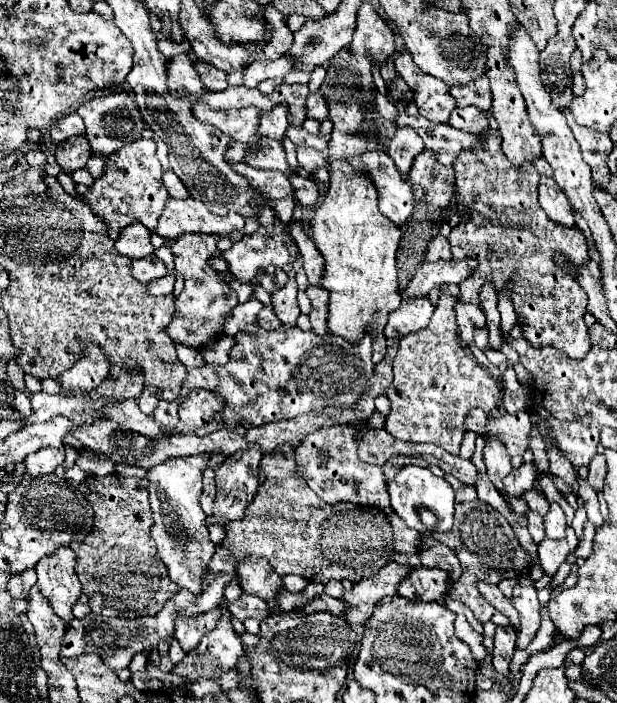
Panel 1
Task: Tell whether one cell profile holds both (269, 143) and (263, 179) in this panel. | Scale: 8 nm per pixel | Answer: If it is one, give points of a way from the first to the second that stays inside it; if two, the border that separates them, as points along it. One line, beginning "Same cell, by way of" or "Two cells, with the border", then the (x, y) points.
Two cells, with the border (245, 161), (249, 166), (252, 166), (253, 168), (258, 168), (261, 170), (279, 170), (279, 172), (286, 174)

